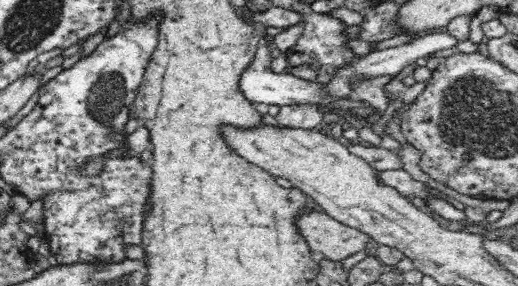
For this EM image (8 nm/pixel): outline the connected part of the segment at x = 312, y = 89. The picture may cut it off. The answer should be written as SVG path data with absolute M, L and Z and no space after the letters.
M264 41L258 50L256 56L252 60L252 64L242 72L242 78L238 82L238 88L246 100L250 103L274 105L278 108L284 106L317 106L322 114L334 112L335 115L343 115L345 119L366 119L368 116L376 115L378 109L374 109L372 105L358 99L355 95L347 96L347 98L334 99L329 96L323 88L323 84L314 83L310 80L303 80L293 76L292 74L277 74L272 72L271 63L273 62L272 52L268 48L267 41Z

